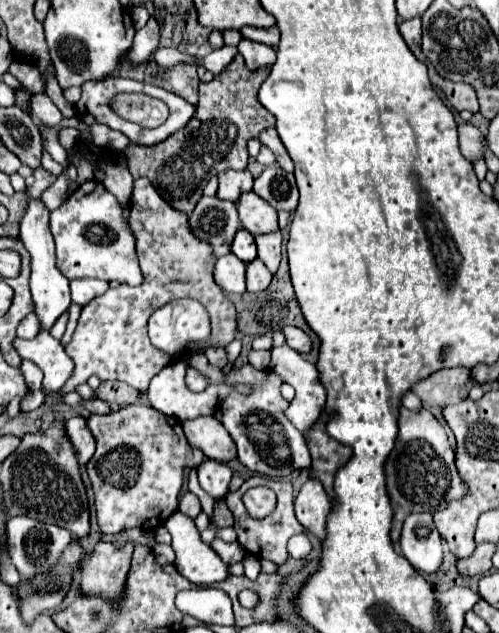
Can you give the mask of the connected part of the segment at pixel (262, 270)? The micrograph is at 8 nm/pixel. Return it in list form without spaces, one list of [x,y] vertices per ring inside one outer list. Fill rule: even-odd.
[[[253,260],[247,264],[247,292],[259,292],[259,290],[267,290],[269,282],[271,282],[271,272],[265,268],[265,264],[261,260]]]

